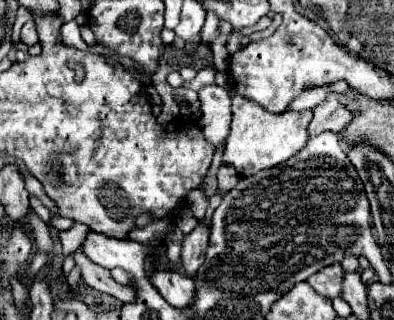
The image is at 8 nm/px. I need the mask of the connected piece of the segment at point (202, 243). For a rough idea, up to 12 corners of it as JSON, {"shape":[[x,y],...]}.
{"shape":[[203,221],[185,235],[181,261],[193,277],[203,265],[211,227]]}

